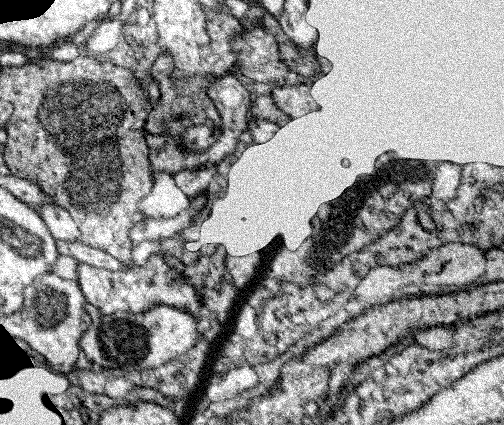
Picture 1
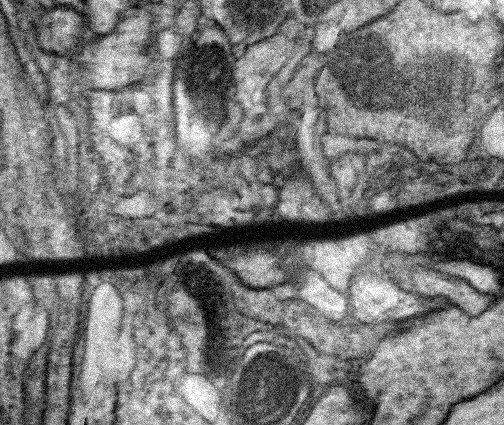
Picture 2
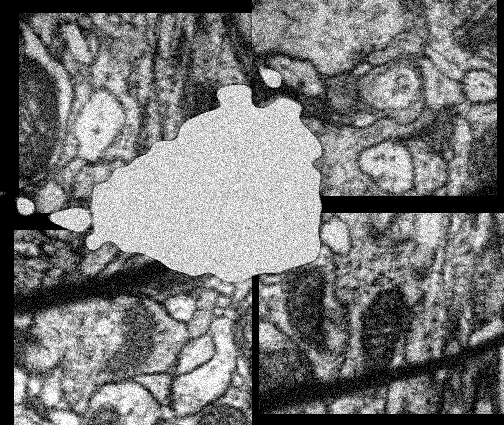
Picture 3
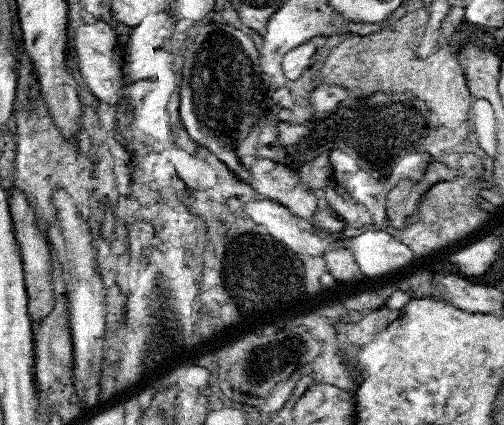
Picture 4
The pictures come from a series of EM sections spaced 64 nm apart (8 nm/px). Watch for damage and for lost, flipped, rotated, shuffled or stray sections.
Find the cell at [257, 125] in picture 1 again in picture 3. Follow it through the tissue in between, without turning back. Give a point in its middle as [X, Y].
[429, 168]

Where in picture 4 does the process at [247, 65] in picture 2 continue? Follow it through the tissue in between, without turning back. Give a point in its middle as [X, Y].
[308, 15]

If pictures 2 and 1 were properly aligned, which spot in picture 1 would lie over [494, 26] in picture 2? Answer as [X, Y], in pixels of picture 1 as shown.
[3, 83]

